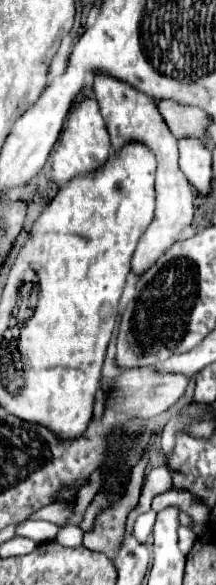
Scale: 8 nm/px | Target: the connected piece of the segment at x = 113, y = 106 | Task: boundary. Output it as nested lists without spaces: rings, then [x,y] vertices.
[[[94,75],[94,95],[100,103],[100,111],[104,115],[110,141],[114,151],[122,149],[128,141],[140,141],[148,145],[156,159],[156,211],[150,227],[140,237],[138,247],[132,257],[132,271],[136,275],[142,275],[148,267],[154,265],[154,261],[176,241],[176,235],[192,223],[194,217],[194,189],[178,169],[178,139],[172,135],[172,131],[166,127],[160,111],[158,101],[154,97],[146,97],[146,93],[130,87],[128,83],[122,83],[120,79],[114,79],[110,75]]]

